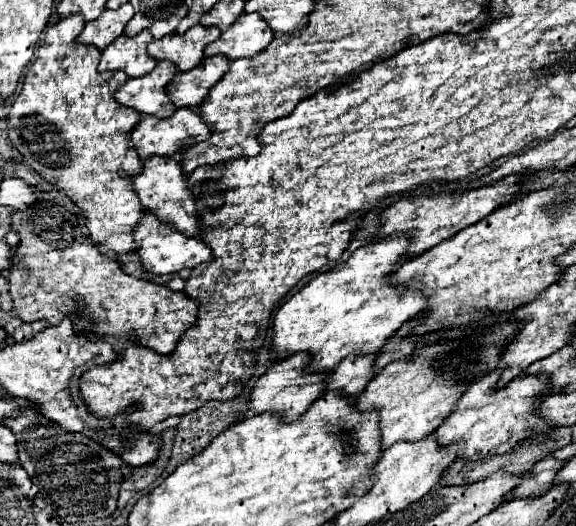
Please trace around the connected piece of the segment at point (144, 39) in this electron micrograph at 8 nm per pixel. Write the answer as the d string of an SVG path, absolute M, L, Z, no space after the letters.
M140 32L138 36L130 38L130 36L122 36L116 38L104 52L102 52L102 60L98 70L106 72L106 70L124 70L130 78L138 78L142 74L150 74L150 70L154 70L156 60L150 58L150 54L146 52L146 46L152 42L152 34Z

